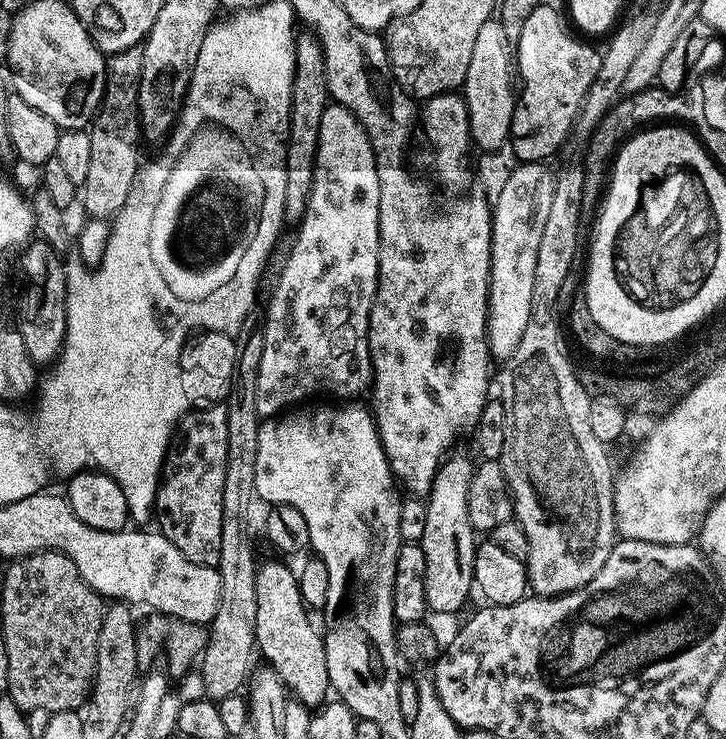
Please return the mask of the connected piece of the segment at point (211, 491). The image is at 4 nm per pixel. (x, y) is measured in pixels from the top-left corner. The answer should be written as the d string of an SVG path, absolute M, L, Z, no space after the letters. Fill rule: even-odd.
M223 403L212 408L189 410L176 424L176 432L168 443L164 469L160 472L160 485L156 491L154 516L161 535L173 542L178 550L192 562L215 567L222 540L222 492L225 485L227 456L227 418Z

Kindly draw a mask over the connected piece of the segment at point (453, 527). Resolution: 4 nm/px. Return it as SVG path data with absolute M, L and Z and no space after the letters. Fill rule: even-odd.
M449 455L436 472L432 483L432 490L426 497L428 509L426 510L426 531L420 539L420 549L426 558L426 602L429 609L435 612L456 612L468 600L468 595L473 595L474 581L472 567L474 554L478 543L477 533L471 526L470 514L467 512L468 487L474 471L473 461L468 461L464 456Z

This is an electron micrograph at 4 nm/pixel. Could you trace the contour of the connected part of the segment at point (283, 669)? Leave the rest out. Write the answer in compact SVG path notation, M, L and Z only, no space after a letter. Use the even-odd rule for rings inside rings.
M263 561L256 569L255 594L258 603L255 640L259 655L262 654L265 658L263 661L282 678L295 699L309 708L323 705L331 689L325 644L321 631L317 625L315 628L308 616L307 605L301 598L297 584L297 573L282 562Z

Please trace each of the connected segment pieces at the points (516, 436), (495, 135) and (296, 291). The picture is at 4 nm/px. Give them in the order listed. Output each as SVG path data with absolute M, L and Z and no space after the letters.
M583 163L568 164L561 172L555 173L556 185L554 186L554 198L550 198L550 210L546 217L546 227L542 229L542 239L538 245L538 266L534 266L534 296L530 306L530 320L526 322L526 330L522 330L522 338L518 338L518 346L502 361L500 367L500 392L498 398L506 410L506 438L502 441L502 454L500 455L500 468L508 483L508 494L512 498L512 514L514 520L520 524L526 534L528 543L528 586L535 595L561 596L567 592L578 590L606 566L606 558L610 558L610 550L615 546L618 535L615 524L614 502L612 501L612 485L614 483L614 467L608 461L609 449L598 438L594 438L594 430L590 430L590 406L594 402L577 376L577 369L568 361L568 352L564 349L565 333L560 333L562 328L562 312L560 308L560 291L568 280L568 271L576 260L576 235L580 232L580 215L582 209L580 202L584 193L584 166Z
M496 18L487 20L482 30L478 30L474 54L470 58L470 70L466 70L462 85L462 95L468 107L473 145L490 152L507 143L518 96L514 91L514 52Z
M329 103L322 114L316 147L312 189L304 216L295 225L296 237L284 256L284 265L272 284L268 305L262 309L264 341L257 368L255 405L260 418L275 418L299 405L307 396L360 398L372 386L368 358L368 315L378 282L378 170L370 138L359 118L341 104Z

